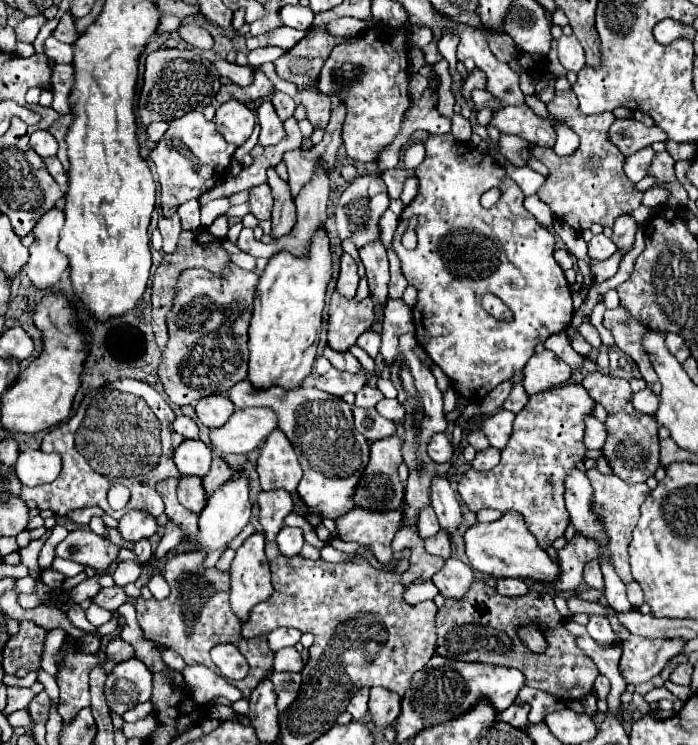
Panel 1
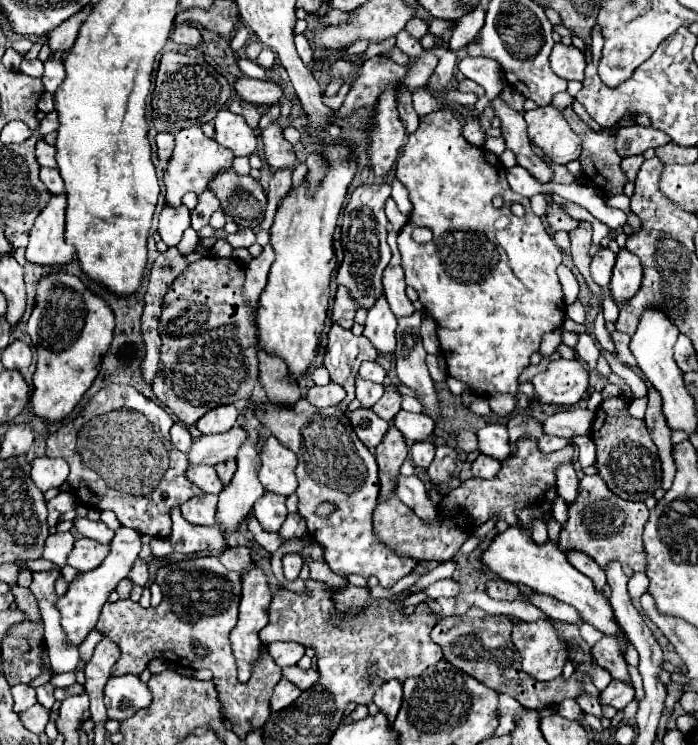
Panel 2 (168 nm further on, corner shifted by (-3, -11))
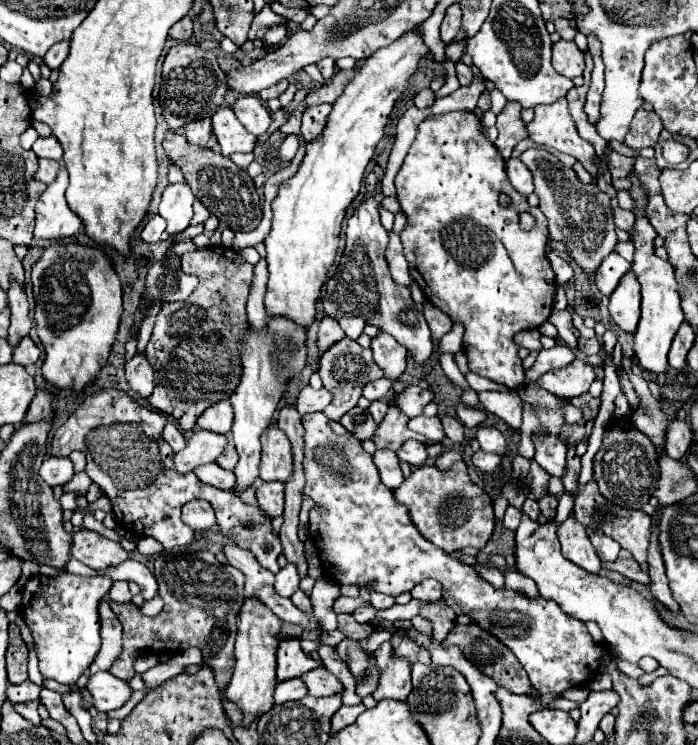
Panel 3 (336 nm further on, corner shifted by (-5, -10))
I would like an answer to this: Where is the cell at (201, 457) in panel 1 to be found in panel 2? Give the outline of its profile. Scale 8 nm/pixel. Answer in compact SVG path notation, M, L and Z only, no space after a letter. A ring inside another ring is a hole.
M189 464L185 476L197 484L203 492L209 492L209 494L219 494L223 490L223 484L215 472L213 466L201 466L201 464Z

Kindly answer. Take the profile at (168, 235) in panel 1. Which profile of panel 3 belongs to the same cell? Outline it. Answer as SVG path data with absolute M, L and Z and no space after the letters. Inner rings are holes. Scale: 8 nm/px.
M169 183L167 185L167 189L163 191L163 199L159 203L159 215L167 221L167 233L169 235L181 233L181 231L185 231L189 227L189 221L193 217L193 209L191 209L193 201L195 201L195 195L187 187L187 183Z

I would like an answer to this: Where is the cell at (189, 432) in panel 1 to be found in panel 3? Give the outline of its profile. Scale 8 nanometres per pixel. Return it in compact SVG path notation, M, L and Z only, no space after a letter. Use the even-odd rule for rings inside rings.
M167 423L167 425L165 425L165 429L163 429L163 439L171 445L171 449L173 449L175 453L185 447L185 437L183 437L183 433L181 433L173 423Z

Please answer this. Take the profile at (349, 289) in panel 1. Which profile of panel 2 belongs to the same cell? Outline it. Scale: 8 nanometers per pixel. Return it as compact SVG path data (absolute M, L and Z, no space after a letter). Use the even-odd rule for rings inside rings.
M339 286L335 302L333 302L331 320L341 324L343 328L351 328L353 318L355 318L355 300L349 296L349 290L345 286Z

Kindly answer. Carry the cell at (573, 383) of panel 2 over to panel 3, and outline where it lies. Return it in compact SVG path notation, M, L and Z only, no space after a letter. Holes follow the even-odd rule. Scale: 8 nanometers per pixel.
M575 359L565 369L551 369L543 373L537 383L557 397L571 399L587 393L593 379L595 379L593 365L589 365L583 359Z

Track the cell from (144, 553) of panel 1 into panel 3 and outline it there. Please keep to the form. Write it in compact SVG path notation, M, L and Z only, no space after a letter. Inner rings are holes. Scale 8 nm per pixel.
M127 559L115 567L107 567L107 571L103 571L105 575L111 575L113 581L125 579L125 581L135 581L141 587L141 595L145 601L153 599L157 595L157 581L153 577L153 573L139 561Z

